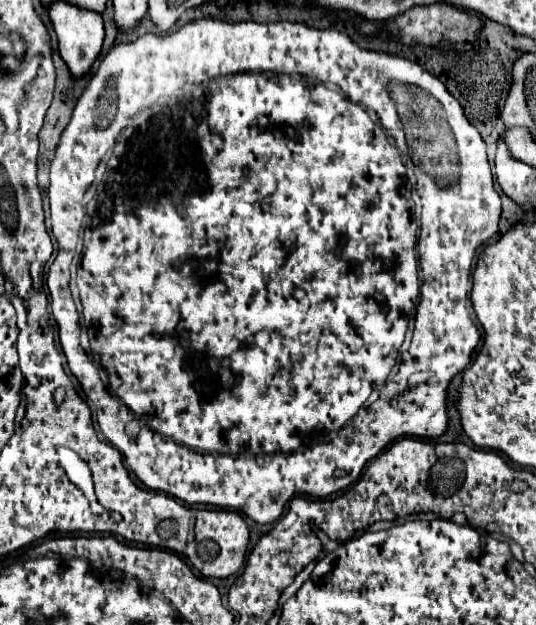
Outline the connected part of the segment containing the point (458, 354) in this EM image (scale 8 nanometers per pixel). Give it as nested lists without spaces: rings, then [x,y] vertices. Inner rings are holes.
[[[196,20],[196,22],[190,22],[190,24],[188,24],[188,26],[184,26],[184,28],[180,28],[180,30],[178,30],[178,32],[174,32],[174,34],[172,34],[172,32],[170,32],[170,34],[166,34],[166,36],[162,36],[162,34],[146,34],[146,36],[142,36],[142,38],[138,38],[138,40],[136,40],[136,42],[134,42],[134,44],[122,44],[122,46],[116,46],[116,48],[114,48],[114,50],[112,50],[112,52],[110,52],[110,54],[108,54],[108,56],[106,56],[106,58],[104,58],[104,62],[102,62],[102,64],[100,64],[100,70],[98,70],[98,72],[96,72],[96,76],[94,76],[94,78],[92,78],[92,80],[90,80],[90,84],[88,84],[88,88],[86,88],[86,90],[84,90],[84,94],[82,94],[82,96],[80,96],[80,100],[78,100],[78,104],[76,104],[76,108],[74,108],[74,114],[72,114],[72,120],[70,120],[70,124],[68,124],[68,126],[66,126],[66,130],[64,130],[64,134],[62,134],[62,140],[60,140],[60,144],[58,144],[58,150],[56,150],[56,156],[54,156],[54,160],[52,160],[52,164],[50,164],[50,184],[49,184],[49,187],[48,187],[48,199],[49,199],[49,207],[50,207],[50,220],[52,220],[52,232],[54,232],[54,236],[55,236],[55,238],[56,238],[56,242],[58,242],[58,256],[56,256],[56,258],[54,258],[54,262],[52,262],[52,266],[50,266],[50,267],[49,267],[49,270],[48,270],[48,272],[47,272],[47,275],[46,275],[46,285],[47,285],[47,288],[48,288],[48,293],[49,293],[49,298],[50,298],[50,302],[52,302],[52,314],[54,314],[54,318],[56,318],[56,322],[58,322],[58,334],[60,334],[60,344],[62,344],[62,350],[64,350],[64,354],[66,354],[66,358],[67,358],[67,365],[68,365],[68,368],[69,368],[69,369],[70,369],[70,372],[71,372],[71,373],[72,373],[72,375],[73,375],[73,376],[74,376],[74,377],[75,377],[75,378],[76,378],[76,379],[77,379],[77,381],[78,381],[78,383],[79,383],[79,385],[80,385],[80,388],[81,388],[81,390],[82,390],[82,392],[83,392],[83,393],[84,393],[84,394],[86,394],[86,398],[88,398],[88,400],[90,400],[90,402],[92,402],[92,406],[94,406],[94,412],[96,412],[96,420],[98,420],[98,426],[100,426],[100,430],[102,430],[102,434],[104,434],[104,438],[106,438],[106,440],[108,440],[108,442],[110,442],[110,444],[112,444],[112,446],[114,446],[114,448],[118,448],[118,450],[122,450],[122,456],[123,456],[123,462],[124,462],[124,465],[125,465],[125,466],[126,466],[126,467],[127,467],[127,469],[128,469],[128,470],[130,470],[130,471],[132,471],[132,472],[134,472],[134,474],[136,474],[136,478],[137,478],[137,479],[138,479],[138,480],[139,480],[139,481],[140,481],[140,482],[142,482],[142,484],[144,484],[144,486],[146,486],[146,488],[150,488],[150,490],[156,490],[156,492],[164,492],[164,494],[168,494],[168,496],[174,496],[174,498],[178,498],[178,500],[184,500],[184,502],[186,502],[186,504],[208,504],[208,506],[218,506],[218,508],[234,508],[234,510],[236,510],[236,512],[242,512],[242,514],[246,514],[246,516],[250,516],[250,518],[252,518],[252,520],[254,520],[254,522],[260,522],[260,524],[268,524],[268,522],[276,522],[276,520],[278,520],[278,518],[280,518],[280,516],[282,516],[282,510],[284,510],[284,506],[286,506],[286,504],[288,504],[288,502],[290,502],[290,500],[292,500],[292,498],[296,498],[296,496],[310,496],[310,498],[326,498],[326,496],[330,496],[330,494],[336,494],[336,492],[340,492],[340,490],[344,490],[344,488],[348,488],[348,486],[350,486],[350,484],[354,484],[354,482],[356,482],[356,480],[358,480],[358,476],[360,476],[360,472],[362,472],[362,468],[364,468],[364,466],[366,466],[366,462],[370,462],[370,460],[372,460],[372,458],[374,458],[374,456],[378,456],[378,454],[380,454],[380,452],[382,452],[382,450],[384,450],[384,448],[386,448],[386,446],[388,446],[388,444],[390,444],[390,442],[394,442],[394,440],[396,440],[396,438],[402,438],[402,436],[416,436],[416,438],[436,438],[436,436],[442,436],[442,434],[444,434],[444,432],[446,432],[446,428],[448,428],[448,412],[446,412],[446,394],[448,394],[448,386],[450,386],[450,382],[452,382],[452,380],[454,380],[454,378],[456,378],[456,374],[460,374],[460,372],[462,372],[462,370],[464,370],[464,368],[466,368],[466,366],[468,366],[468,362],[470,362],[470,356],[472,356],[472,352],[474,352],[474,350],[476,350],[476,346],[478,346],[478,342],[480,342],[480,332],[478,332],[478,328],[476,328],[476,326],[474,326],[474,322],[472,322],[472,318],[470,318],[470,314],[468,314],[468,303],[469,303],[469,294],[470,294],[470,292],[471,292],[471,289],[472,289],[472,280],[471,280],[471,279],[472,279],[472,278],[471,278],[471,274],[472,274],[472,262],[473,262],[473,260],[474,260],[474,254],[476,254],[476,250],[478,250],[478,248],[480,248],[480,246],[484,246],[484,244],[486,244],[486,242],[488,242],[488,240],[490,240],[490,238],[492,238],[492,236],[494,236],[494,234],[496,234],[496,232],[498,232],[498,222],[500,222],[500,212],[502,212],[502,208],[500,208],[500,196],[498,196],[498,192],[496,192],[496,190],[494,190],[494,180],[492,180],[492,170],[490,170],[490,164],[488,164],[488,158],[486,158],[486,144],[484,144],[484,140],[482,140],[482,138],[480,138],[480,134],[478,134],[478,130],[476,130],[476,128],[474,128],[474,126],[472,126],[472,124],[470,124],[470,122],[468,122],[468,120],[466,120],[466,116],[464,116],[464,112],[462,112],[462,106],[460,106],[460,104],[458,104],[458,100],[456,100],[456,98],[454,98],[454,96],[452,96],[452,94],[450,94],[450,92],[448,92],[448,90],[446,90],[446,86],[444,86],[444,84],[442,84],[442,82],[440,82],[440,80],[438,80],[438,78],[436,78],[436,76],[432,76],[432,74],[428,74],[428,72],[426,72],[426,70],[424,70],[424,68],[420,68],[420,66],[418,66],[418,64],[414,64],[414,62],[410,62],[410,60],[406,60],[406,58],[400,58],[400,56],[390,56],[390,54],[382,54],[382,52],[368,52],[368,50],[364,50],[364,48],[358,48],[358,46],[356,46],[356,44],[354,44],[354,42],[352,42],[352,40],[350,40],[350,38],[348,38],[348,36],[346,36],[346,34],[342,34],[342,32],[336,32],[336,30],[314,30],[314,28],[308,28],[308,26],[304,26],[304,24],[288,24],[288,22],[282,22],[282,24],[256,24],[256,22],[240,22],[240,24],[228,24],[228,22],[218,22],[218,20]],[[212,80],[222,80],[222,82],[218,82],[218,88],[216,88],[216,90],[214,90],[214,86],[210,86],[210,82],[212,82]],[[109,82],[111,82],[111,83],[112,83],[112,85],[113,85],[113,87],[114,87],[114,89],[115,89],[115,91],[116,91],[116,94],[117,94],[117,98],[118,98],[118,110],[117,110],[117,113],[116,113],[116,120],[114,120],[114,122],[112,122],[112,124],[110,124],[110,126],[108,126],[108,128],[96,128],[96,124],[94,124],[94,108],[96,108],[96,96],[100,96],[100,92],[104,92],[104,90],[105,90],[105,88],[106,88],[106,87],[107,87],[107,86],[108,86],[108,84],[109,84]],[[390,82],[402,82],[402,84],[414,84],[414,86],[418,86],[418,88],[424,88],[424,90],[426,90],[426,92],[428,92],[428,94],[432,94],[432,96],[434,96],[434,98],[436,98],[436,100],[438,100],[438,102],[440,102],[440,104],[442,104],[442,106],[444,106],[444,110],[446,110],[446,120],[448,120],[448,124],[450,124],[450,128],[452,128],[452,132],[454,132],[454,136],[456,136],[456,142],[458,142],[458,156],[460,156],[460,168],[462,168],[462,176],[460,176],[460,180],[458,180],[458,184],[456,184],[456,186],[450,186],[450,188],[440,188],[440,186],[438,186],[438,184],[436,184],[436,182],[434,182],[434,180],[432,180],[432,178],[430,178],[430,176],[426,176],[426,174],[424,174],[424,172],[420,172],[420,170],[416,170],[416,172],[414,172],[414,174],[416,174],[416,180],[418,180],[418,182],[416,182],[416,190],[418,190],[418,196],[420,196],[420,200],[422,200],[422,216],[420,216],[420,236],[418,236],[418,242],[416,242],[416,214],[414,214],[414,200],[412,200],[412,184],[410,184],[410,180],[408,180],[408,172],[406,172],[406,166],[404,166],[404,164],[402,164],[402,160],[400,160],[400,154],[406,154],[406,150],[408,150],[408,148],[406,148],[406,140],[404,140],[404,132],[402,132],[402,122],[400,122],[400,118],[398,118],[398,114],[396,114],[396,106],[394,106],[394,102],[392,102],[392,100],[390,100],[390,96],[388,96],[388,92],[386,92],[386,86],[388,86],[388,84],[390,84]],[[110,148],[112,148],[112,156],[110,156],[110,160],[108,160],[108,164],[106,164],[106,168],[104,168],[104,174],[102,174],[102,176],[100,176],[100,178],[98,178],[98,180],[96,180],[96,184],[94,184],[94,186],[92,186],[92,182],[94,182],[94,172],[96,172],[96,166],[98,166],[98,164],[100,164],[100,160],[102,160],[102,156],[104,156],[104,154],[106,154],[106,150],[110,150]],[[90,186],[92,186],[92,190],[90,190],[90,192],[88,192],[88,196],[86,196],[86,198],[88,198],[88,204],[86,204],[86,224],[84,224],[84,248],[82,248],[82,258],[80,258],[80,264],[78,264],[78,276],[76,276],[76,284],[78,284],[78,288],[80,288],[80,300],[82,300],[82,306],[84,306],[84,310],[82,310],[82,314],[84,314],[84,324],[86,324],[86,328],[88,328],[88,338],[90,338],[90,346],[92,346],[92,354],[94,354],[94,361],[93,361],[93,358],[92,358],[92,356],[88,356],[88,352],[86,352],[86,349],[84,349],[84,348],[82,348],[82,344],[80,344],[80,316],[78,316],[78,310],[76,310],[76,304],[74,304],[74,298],[72,298],[72,292],[70,292],[70,288],[68,288],[68,282],[70,282],[70,270],[68,270],[68,268],[70,268],[70,262],[72,262],[72,258],[74,258],[74,256],[76,256],[76,255],[77,255],[77,247],[78,247],[78,242],[79,242],[79,241],[80,241],[80,239],[81,239],[81,236],[82,236],[82,220],[83,220],[83,218],[84,218],[84,204],[82,204],[82,198],[84,198],[84,194],[86,194],[86,190],[88,190],[88,188],[90,188]],[[350,264],[352,264],[352,268],[350,268],[350,272],[348,272],[348,270],[346,270],[346,274],[344,274],[344,276],[342,276],[342,266],[350,266]],[[412,310],[416,310],[416,322],[415,322],[415,320],[414,320],[414,317],[413,317],[413,316],[410,316],[410,314],[412,314]],[[398,348],[400,348],[400,350],[399,350],[399,351],[405,351],[405,350],[407,350],[407,349],[408,349],[408,352],[406,352],[406,354],[404,354],[404,362],[414,362],[414,364],[416,364],[416,372],[426,372],[426,374],[428,374],[428,376],[426,376],[426,382],[424,382],[424,384],[420,384],[420,386],[418,386],[418,388],[416,388],[416,390],[414,390],[414,392],[412,392],[412,394],[410,394],[410,390],[408,390],[408,388],[406,388],[406,386],[404,386],[404,384],[406,384],[406,378],[408,378],[408,376],[404,376],[404,382],[402,382],[402,384],[396,384],[396,386],[394,386],[394,384],[392,384],[392,379],[393,379],[393,378],[394,378],[394,376],[395,376],[395,375],[396,375],[396,374],[397,374],[397,372],[398,372],[398,369],[399,369],[399,366],[400,366],[400,364],[401,364],[401,362],[402,362],[402,361],[398,361],[398,362],[397,362],[397,363],[396,363],[396,358],[398,358]],[[95,362],[98,362],[98,364],[100,364],[100,366],[102,366],[102,368],[104,368],[104,372],[106,372],[106,374],[108,374],[108,376],[112,376],[112,380],[114,380],[114,382],[112,382],[112,388],[116,388],[116,392],[112,392],[112,388],[108,388],[108,380],[106,380],[106,376],[104,376],[104,374],[100,374],[100,372],[99,372],[99,367],[98,367],[98,364],[96,364],[96,363],[95,363]],[[384,380],[386,380],[386,385],[385,385],[385,386],[384,386],[384,388],[383,388],[383,390],[386,390],[386,388],[388,388],[388,392],[390,392],[390,390],[392,390],[392,392],[390,392],[390,396],[388,396],[388,398],[386,398],[386,392],[384,392],[384,394],[382,394],[382,398],[380,398],[380,397],[379,397],[379,391],[378,391],[378,390],[374,390],[374,388],[378,388],[378,386],[382,386],[382,384],[384,384]],[[364,402],[366,402],[366,403],[365,403],[365,407],[368,407],[368,406],[370,406],[370,405],[371,405],[371,404],[372,404],[372,403],[373,403],[373,402],[374,402],[374,404],[372,404],[372,406],[370,406],[370,408],[368,408],[368,410],[364,410],[364,412],[360,412],[360,422],[358,422],[358,418],[352,418],[352,416],[356,416],[356,414],[358,414],[358,410],[360,410],[360,408],[362,408],[362,404],[364,404]],[[334,432],[338,432],[338,436],[336,436],[336,438],[332,438],[332,440],[330,440],[330,442],[322,442],[322,440],[324,440],[324,438],[326,438],[326,436],[330,436],[330,434],[334,434]]]

